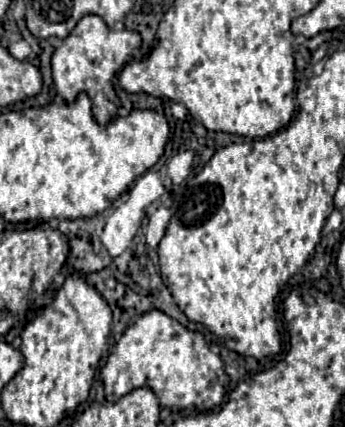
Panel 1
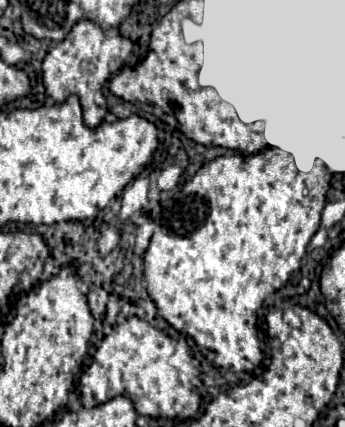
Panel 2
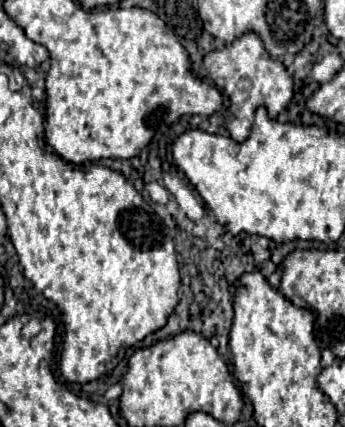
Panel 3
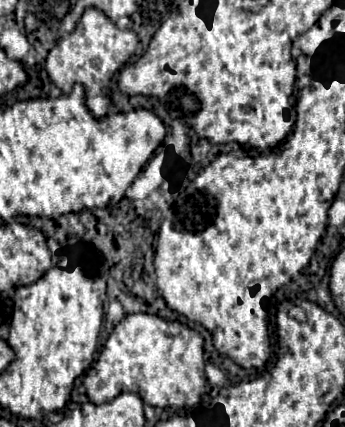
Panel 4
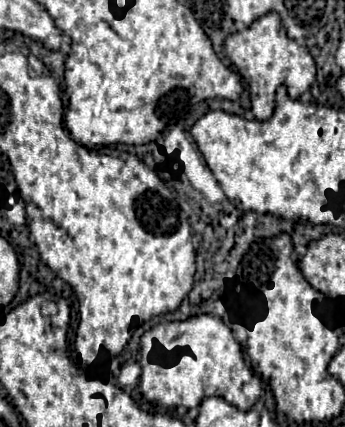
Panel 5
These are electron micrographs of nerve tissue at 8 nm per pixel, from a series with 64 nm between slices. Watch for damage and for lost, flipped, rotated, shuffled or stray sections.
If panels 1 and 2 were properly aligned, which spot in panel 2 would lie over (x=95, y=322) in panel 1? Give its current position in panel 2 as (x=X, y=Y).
(x=77, y=331)

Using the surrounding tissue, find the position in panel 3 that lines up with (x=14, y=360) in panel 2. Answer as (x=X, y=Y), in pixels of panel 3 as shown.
(x=305, y=381)

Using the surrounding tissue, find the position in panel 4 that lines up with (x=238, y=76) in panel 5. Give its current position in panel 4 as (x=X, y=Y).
(x=120, y=68)

